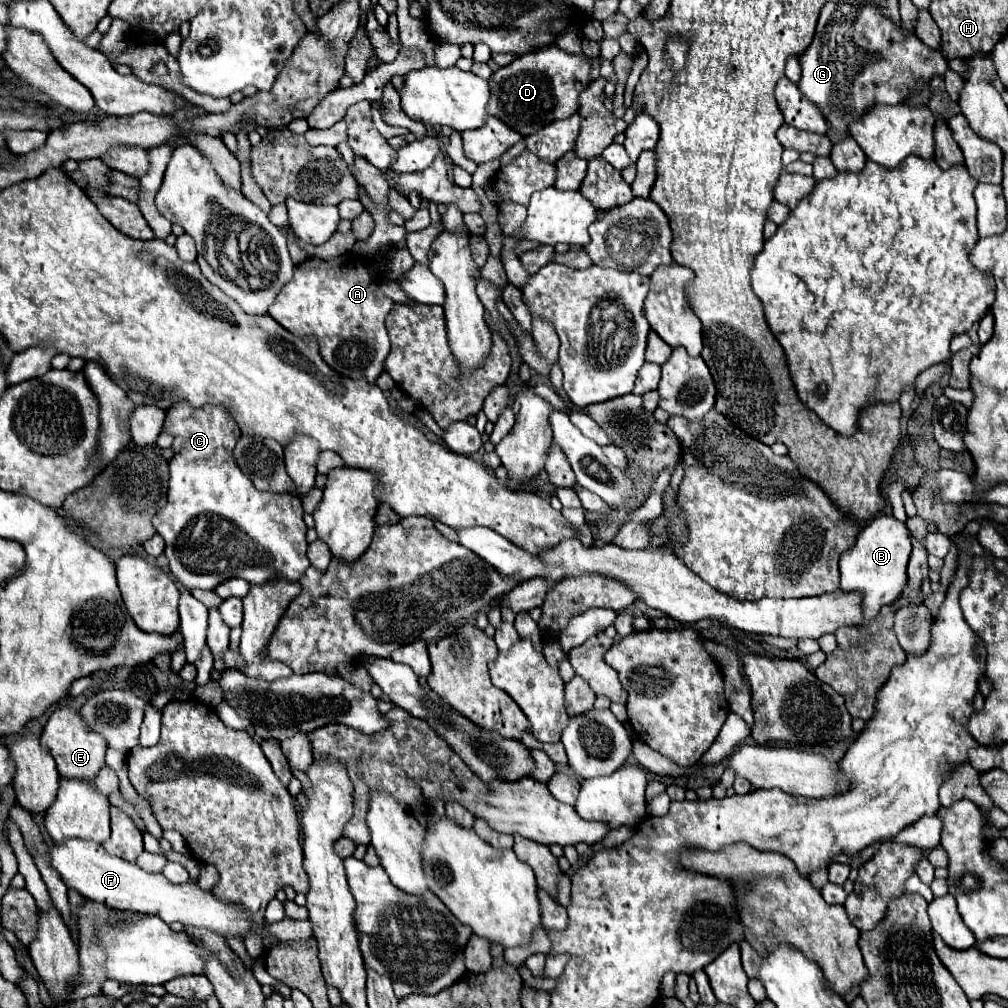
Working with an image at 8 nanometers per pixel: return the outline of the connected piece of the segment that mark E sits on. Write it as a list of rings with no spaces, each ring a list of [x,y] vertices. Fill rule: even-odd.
[[[60,707],[50,715],[40,735],[40,745],[50,755],[54,755],[58,773],[62,775],[60,779],[94,779],[96,773],[106,765],[104,755],[108,749],[108,741],[100,733],[94,733],[92,729],[88,729],[86,723],[82,721],[80,711],[72,707]]]

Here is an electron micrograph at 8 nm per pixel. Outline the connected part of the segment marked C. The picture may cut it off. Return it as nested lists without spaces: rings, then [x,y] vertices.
[[[180,401],[180,405],[172,405],[170,411],[166,411],[166,423],[164,423],[164,429],[170,431],[174,435],[174,443],[172,443],[172,449],[176,451],[172,461],[170,461],[170,485],[168,485],[168,503],[166,507],[162,507],[154,517],[152,517],[152,525],[154,529],[164,537],[166,541],[166,559],[168,559],[168,567],[170,567],[170,573],[186,587],[186,589],[204,589],[204,591],[214,591],[216,585],[232,579],[232,577],[240,577],[244,581],[248,581],[250,585],[264,585],[264,583],[270,583],[270,581],[276,581],[276,579],[286,579],[290,583],[298,583],[300,577],[306,573],[306,569],[310,567],[310,561],[306,557],[306,523],[302,519],[302,501],[292,495],[292,493],[270,493],[270,491],[258,491],[252,481],[240,471],[240,467],[236,465],[234,457],[232,457],[232,449],[236,445],[236,441],[240,439],[240,429],[236,425],[236,421],[228,415],[228,411],[222,407],[222,405],[206,405],[206,407],[200,407],[200,409],[194,409],[190,407],[186,401]]]

